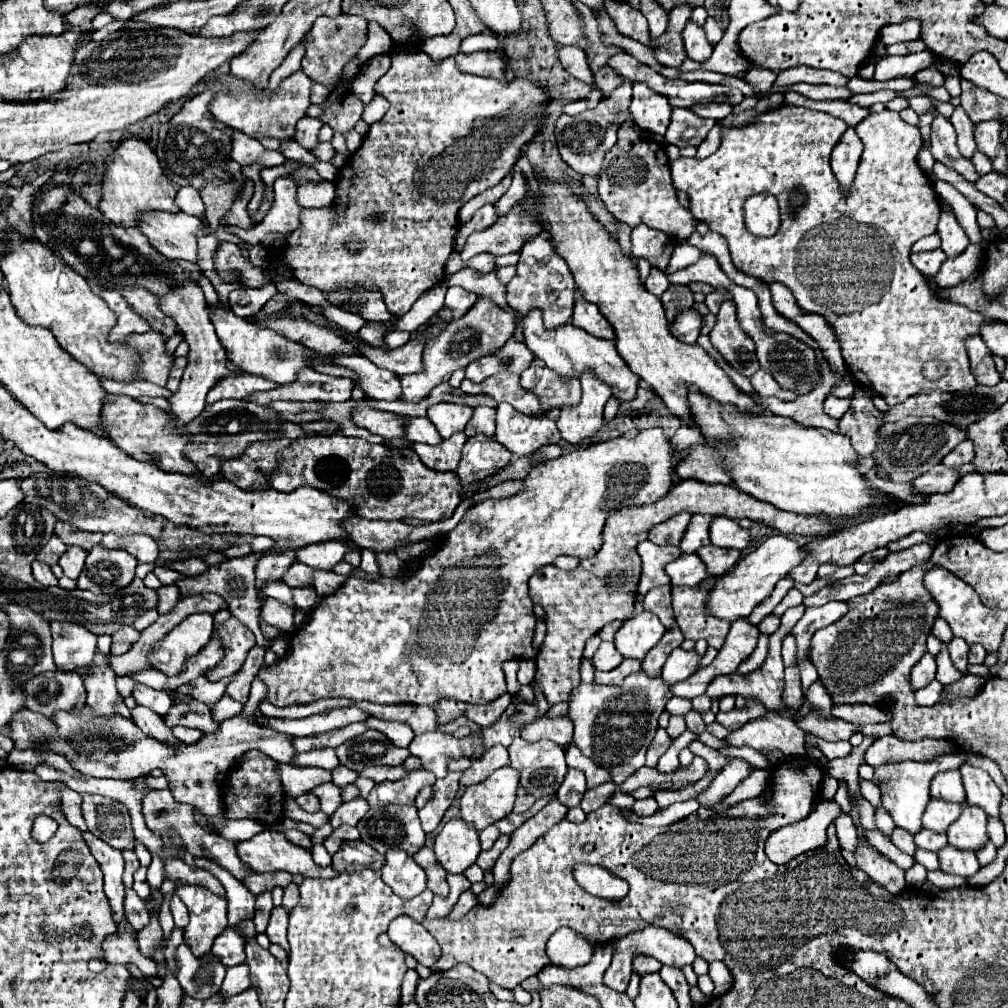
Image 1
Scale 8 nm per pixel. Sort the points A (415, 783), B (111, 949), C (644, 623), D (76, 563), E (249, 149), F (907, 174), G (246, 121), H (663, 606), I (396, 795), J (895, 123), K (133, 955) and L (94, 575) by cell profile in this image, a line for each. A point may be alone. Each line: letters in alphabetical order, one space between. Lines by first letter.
A I
B K
C
D
E
F J
G
H
L

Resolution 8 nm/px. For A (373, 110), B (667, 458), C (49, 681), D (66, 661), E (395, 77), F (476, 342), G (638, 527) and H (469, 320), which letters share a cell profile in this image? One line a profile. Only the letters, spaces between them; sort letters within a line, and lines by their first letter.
A
B
C
D
E
F H
G

